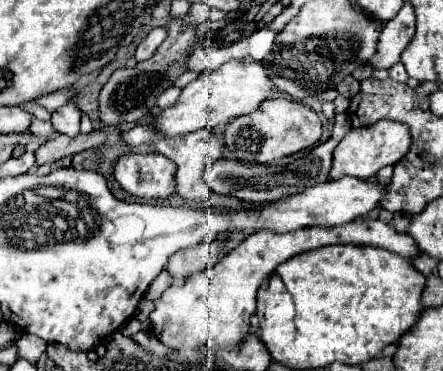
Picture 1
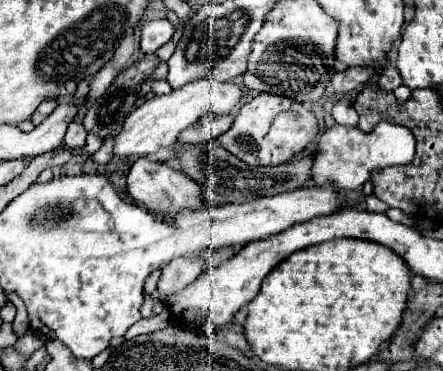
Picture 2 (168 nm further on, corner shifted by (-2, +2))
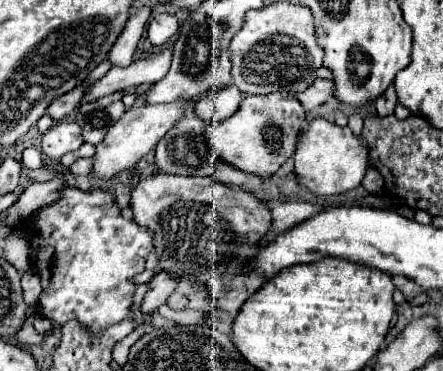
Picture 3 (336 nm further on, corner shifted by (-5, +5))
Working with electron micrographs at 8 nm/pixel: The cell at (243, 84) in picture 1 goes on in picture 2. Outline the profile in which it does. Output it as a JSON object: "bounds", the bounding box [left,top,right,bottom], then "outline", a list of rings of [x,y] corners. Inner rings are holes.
{"bounds":[113,79,243,157],"outline":[[[199,79],[199,81],[191,81],[187,85],[183,85],[177,91],[171,91],[167,95],[155,95],[153,99],[145,101],[143,105],[135,107],[121,131],[115,135],[115,145],[113,145],[113,155],[117,157],[147,157],[149,153],[155,153],[161,147],[171,147],[175,143],[175,139],[179,137],[179,133],[183,129],[187,129],[189,125],[193,125],[195,121],[199,121],[203,115],[217,113],[217,115],[225,115],[229,113],[233,107],[241,105],[243,99],[243,91],[233,83],[221,83],[221,81],[213,81],[213,79]]]}

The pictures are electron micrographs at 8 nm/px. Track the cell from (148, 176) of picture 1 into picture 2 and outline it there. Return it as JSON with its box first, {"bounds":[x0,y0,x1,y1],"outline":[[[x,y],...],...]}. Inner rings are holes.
{"bounds":[127,157,207,217],"outline":[[[141,157],[133,163],[127,175],[127,191],[135,199],[137,205],[143,205],[157,217],[175,217],[181,209],[203,209],[207,207],[201,187],[191,181],[187,175],[177,173],[177,169],[169,167],[167,163],[151,163],[149,159]]]}

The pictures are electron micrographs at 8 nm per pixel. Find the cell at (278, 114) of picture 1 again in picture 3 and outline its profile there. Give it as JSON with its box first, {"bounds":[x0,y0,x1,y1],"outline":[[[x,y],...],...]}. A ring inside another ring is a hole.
{"bounds":[206,92,306,176],"outline":[[[280,92],[266,96],[248,96],[240,102],[234,116],[224,122],[214,122],[208,126],[206,138],[212,152],[224,162],[258,176],[274,174],[296,150],[302,124],[306,120],[306,110],[294,96]]]}

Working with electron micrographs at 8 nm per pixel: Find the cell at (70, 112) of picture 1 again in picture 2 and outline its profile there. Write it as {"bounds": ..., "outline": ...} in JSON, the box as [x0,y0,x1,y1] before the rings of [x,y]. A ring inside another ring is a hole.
{"bounds":[65,121,87,149],"outline":[[[73,121],[65,133],[65,147],[67,149],[81,149],[85,145],[85,137],[87,137],[87,131],[83,129],[83,125]]]}

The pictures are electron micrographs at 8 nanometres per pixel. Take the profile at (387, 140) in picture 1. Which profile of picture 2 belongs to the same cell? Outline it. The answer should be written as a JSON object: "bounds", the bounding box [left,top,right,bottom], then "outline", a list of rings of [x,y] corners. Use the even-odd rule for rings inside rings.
{"bounds":[311,121,415,191],"outline":[[[381,121],[377,129],[373,129],[371,133],[363,133],[357,127],[333,125],[325,129],[325,133],[315,145],[311,177],[315,185],[329,183],[337,191],[351,191],[359,189],[371,177],[373,169],[389,165],[407,165],[413,161],[413,155],[415,155],[415,139],[409,129],[403,129],[403,125]]]}

